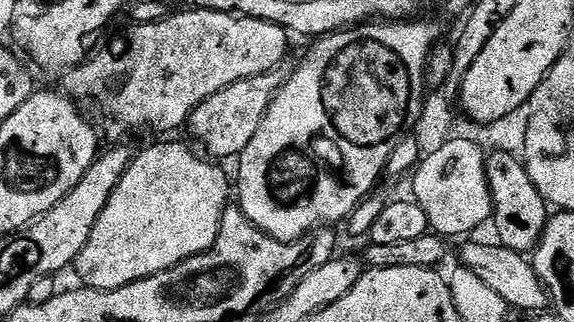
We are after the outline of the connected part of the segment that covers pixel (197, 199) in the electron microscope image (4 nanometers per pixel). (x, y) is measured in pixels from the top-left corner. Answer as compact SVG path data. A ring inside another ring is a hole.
M158 143L131 158L130 168L116 185L112 197L108 197L108 205L104 205L88 237L88 245L84 245L72 264L85 286L97 291L120 289L164 269L172 269L172 265L214 246L222 215L232 199L232 179L218 168L221 166L217 162L190 147L182 143Z

